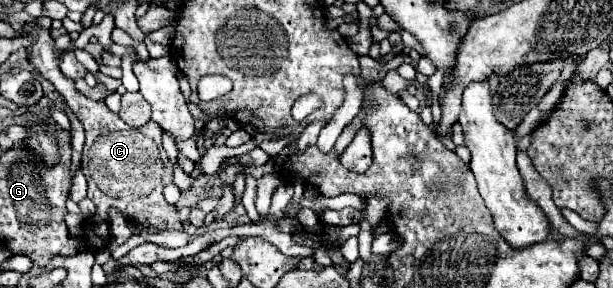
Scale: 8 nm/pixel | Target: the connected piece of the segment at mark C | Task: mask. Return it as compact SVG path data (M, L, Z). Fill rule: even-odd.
M105 16L98 25L83 30L81 36L71 42L65 50L55 46L55 40L51 38L51 32L47 28L35 26L31 36L37 36L37 42L31 46L31 56L29 64L47 78L55 90L65 98L67 106L75 112L75 116L81 120L85 128L85 148L83 148L83 162L81 170L89 182L89 192L87 196L95 202L97 214L93 218L83 220L83 240L85 244L81 250L99 250L109 244L109 210L117 208L125 220L141 226L151 226L157 230L181 230L181 220L175 210L175 206L167 204L163 198L163 188L173 182L173 164L169 162L163 146L161 146L161 136L163 130L159 124L149 120L145 128L133 128L125 124L115 112L111 112L103 100L91 100L85 94L81 94L75 88L75 82L69 80L67 76L61 74L59 70L59 60L65 52L73 50L83 50L89 44L89 38L97 37L102 47L108 48L113 44L111 33L114 28L114 18Z

